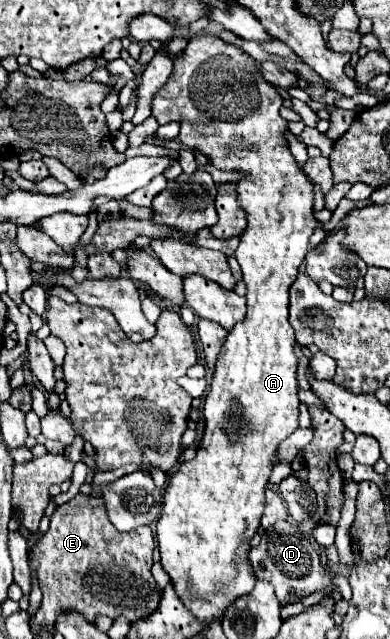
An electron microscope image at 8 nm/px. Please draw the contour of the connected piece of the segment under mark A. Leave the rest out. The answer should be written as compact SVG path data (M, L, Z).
M197 33L189 39L187 47L183 53L179 53L175 57L175 71L173 71L173 77L167 85L163 85L163 89L159 89L159 93L155 93L153 97L153 103L151 103L151 117L157 119L159 125L165 125L165 123L171 123L171 121L177 121L181 125L181 131L177 135L177 139L187 145L189 149L199 149L203 155L209 157L209 163L223 169L223 171L231 171L231 169L237 169L237 171L243 171L245 173L245 179L239 181L237 185L237 193L239 193L239 203L241 207L247 211L247 229L243 231L241 235L241 243L235 251L235 257L241 265L241 271L243 271L243 281L247 285L247 317L237 323L231 333L227 335L227 341L219 353L219 359L217 359L217 365L215 365L215 373L213 373L213 383L211 383L211 389L205 397L205 403L203 403L203 423L205 423L205 429L203 429L203 437L197 445L197 455L195 459L191 461L183 461L177 471L171 475L169 483L167 483L167 489L165 489L165 505L163 505L163 515L161 519L157 521L157 539L159 539L159 551L161 551L161 563L165 567L165 571L169 573L171 577L171 583L175 585L175 591L179 595L179 599L183 601L183 605L201 621L213 621L213 619L221 619L227 605L231 605L231 601L251 593L253 585L255 585L255 575L253 575L253 569L251 569L251 563L249 563L249 541L251 537L257 533L259 529L259 519L261 519L261 513L263 513L263 505L265 505L265 487L267 487L267 481L269 481L269 475L271 475L271 465L273 465L273 457L277 453L277 447L283 439L287 439L297 427L299 427L299 399L297 399L297 357L293 353L293 345L297 343L295 337L293 337L293 327L289 325L287 321L287 307L289 307L289 287L293 285L297 273L299 273L299 267L301 263L305 261L305 255L309 251L309 237L313 235L315 227L317 227L317 221L313 217L313 185L309 183L309 179L301 173L301 169L297 167L289 147L287 147L287 141L283 137L283 133L287 131L287 121L279 115L279 109L283 105L283 99L279 97L279 93L275 91L273 85L269 85L261 73L257 71L257 67L253 65L253 59L243 53L239 47L235 45L227 45L223 43L219 37L215 35L209 35L209 33Z

